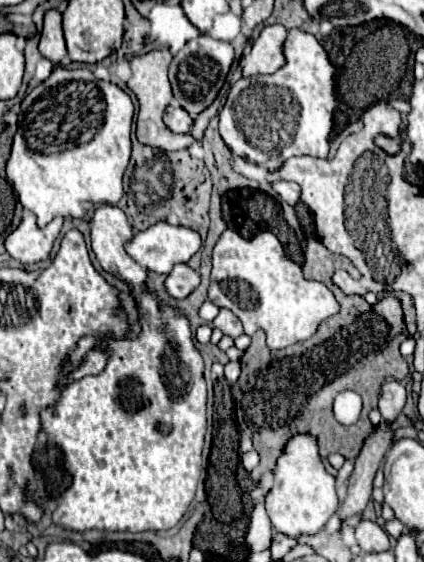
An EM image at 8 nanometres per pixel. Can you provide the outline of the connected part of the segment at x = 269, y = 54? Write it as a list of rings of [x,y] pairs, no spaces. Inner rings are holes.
[[[279,24],[265,26],[259,38],[253,42],[251,52],[241,62],[243,76],[249,78],[257,74],[273,74],[275,70],[279,70],[279,66],[283,66],[285,62],[281,52],[281,44],[285,36],[287,36],[285,26],[279,26]]]

